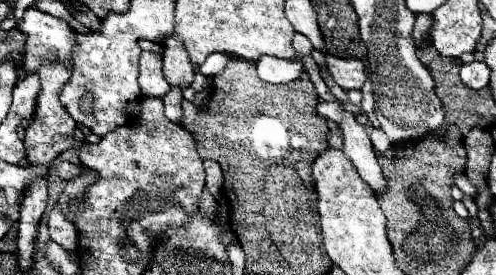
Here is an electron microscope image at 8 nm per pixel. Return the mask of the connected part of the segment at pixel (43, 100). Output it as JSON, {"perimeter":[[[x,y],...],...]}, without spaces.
{"perimeter":[[[42,63],[38,67],[40,91],[36,97],[36,113],[24,133],[28,165],[50,165],[62,151],[74,147],[72,133],[76,129],[76,121],[68,115],[68,111],[64,109],[64,105],[58,99],[64,83],[70,79],[70,73],[72,73],[70,69],[72,69],[70,63]]]}

